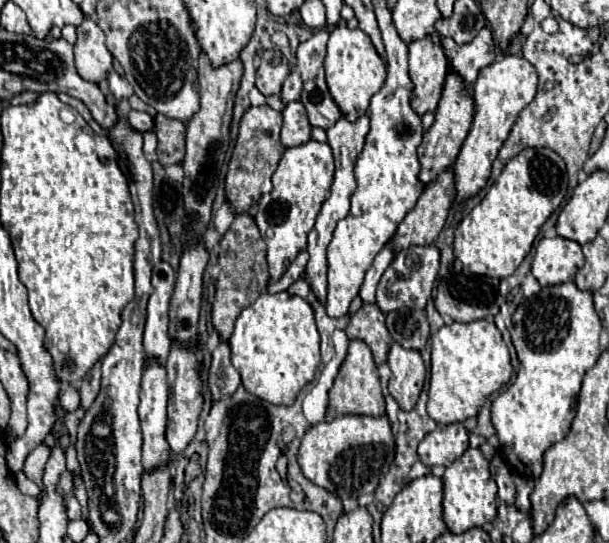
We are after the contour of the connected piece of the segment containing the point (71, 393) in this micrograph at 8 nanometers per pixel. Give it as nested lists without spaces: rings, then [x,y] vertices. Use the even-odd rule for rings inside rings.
[[[67,386],[65,394],[59,396],[59,410],[75,412],[79,408],[79,392],[73,386]]]

